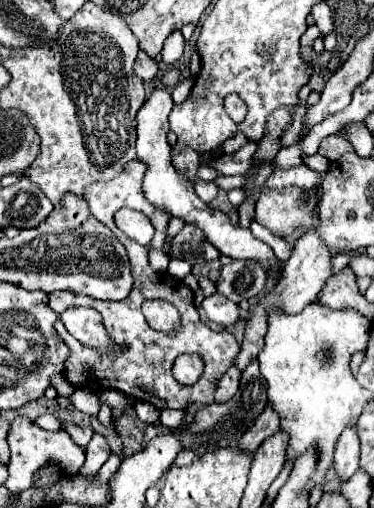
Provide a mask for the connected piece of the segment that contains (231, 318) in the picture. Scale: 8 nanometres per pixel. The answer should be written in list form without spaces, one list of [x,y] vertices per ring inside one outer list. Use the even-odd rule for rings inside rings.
[[[219,292],[207,296],[207,298],[201,302],[201,306],[205,308],[209,320],[213,320],[213,322],[217,322],[217,324],[221,324],[221,326],[225,326],[225,328],[233,326],[233,324],[239,320],[239,306],[233,304],[231,300],[227,300],[227,298],[225,298],[223,294],[219,294]]]

